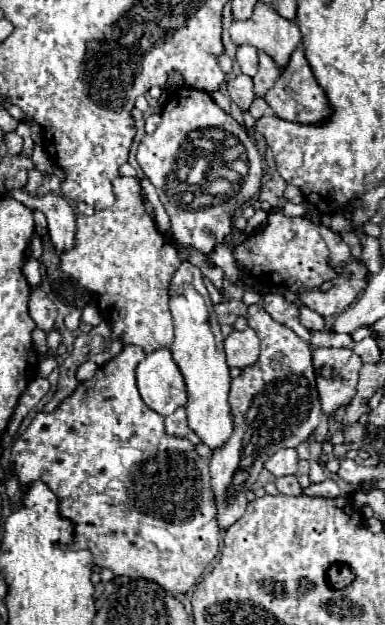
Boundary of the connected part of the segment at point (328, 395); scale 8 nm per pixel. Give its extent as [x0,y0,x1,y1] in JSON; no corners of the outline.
[312,349,362,415]

